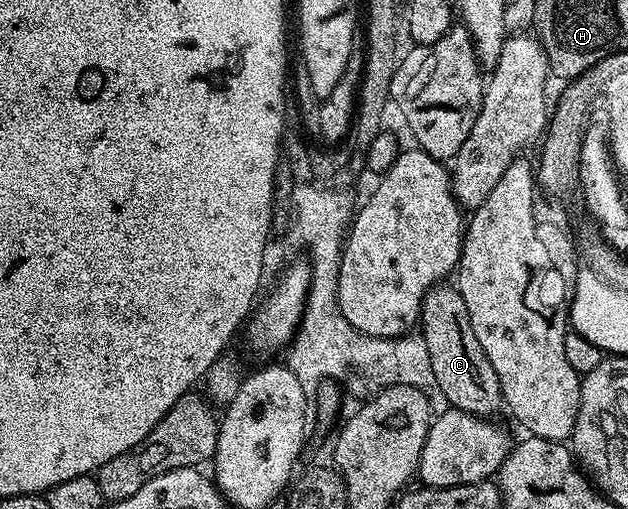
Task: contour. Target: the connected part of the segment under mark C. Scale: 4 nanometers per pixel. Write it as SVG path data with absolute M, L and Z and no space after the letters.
M440 283L425 295L421 314L421 336L429 347L429 359L435 372L435 385L443 392L446 404L453 409L460 409L484 419L494 418L495 412L504 408L505 402L501 383L497 379L497 371L493 371L493 363L489 363L489 355L477 343L477 334L473 332L473 319L469 319L469 307L465 307L465 299L458 288L450 284Z

